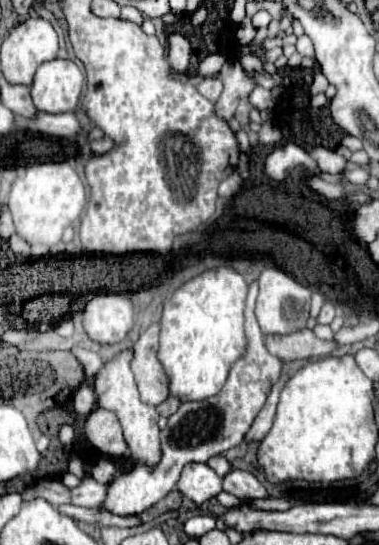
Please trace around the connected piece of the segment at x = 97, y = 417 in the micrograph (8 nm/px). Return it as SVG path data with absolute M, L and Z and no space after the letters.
M94 409L84 426L86 439L102 453L120 457L128 451L128 443L122 437L122 427L118 417L106 409Z

